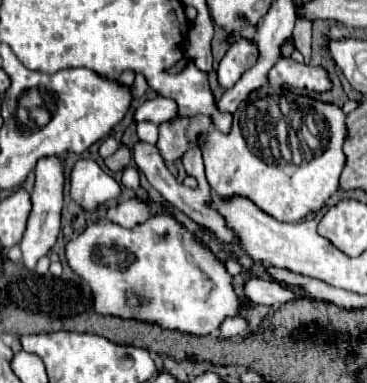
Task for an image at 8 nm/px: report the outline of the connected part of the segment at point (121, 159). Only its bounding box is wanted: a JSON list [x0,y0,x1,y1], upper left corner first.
[105,146,131,172]

